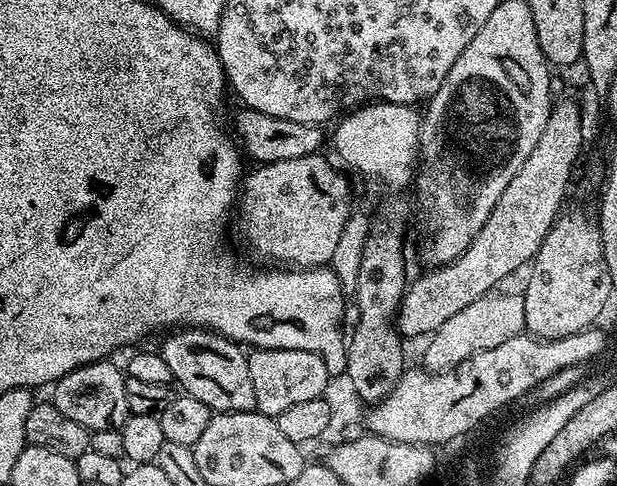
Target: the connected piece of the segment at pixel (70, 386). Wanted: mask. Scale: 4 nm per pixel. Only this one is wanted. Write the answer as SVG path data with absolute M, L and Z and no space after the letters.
M113 360L92 362L86 366L75 368L67 372L55 383L52 383L51 401L63 416L75 420L75 424L83 424L89 431L95 430L120 430L130 413L127 408L127 388L125 387L126 375L122 367Z

